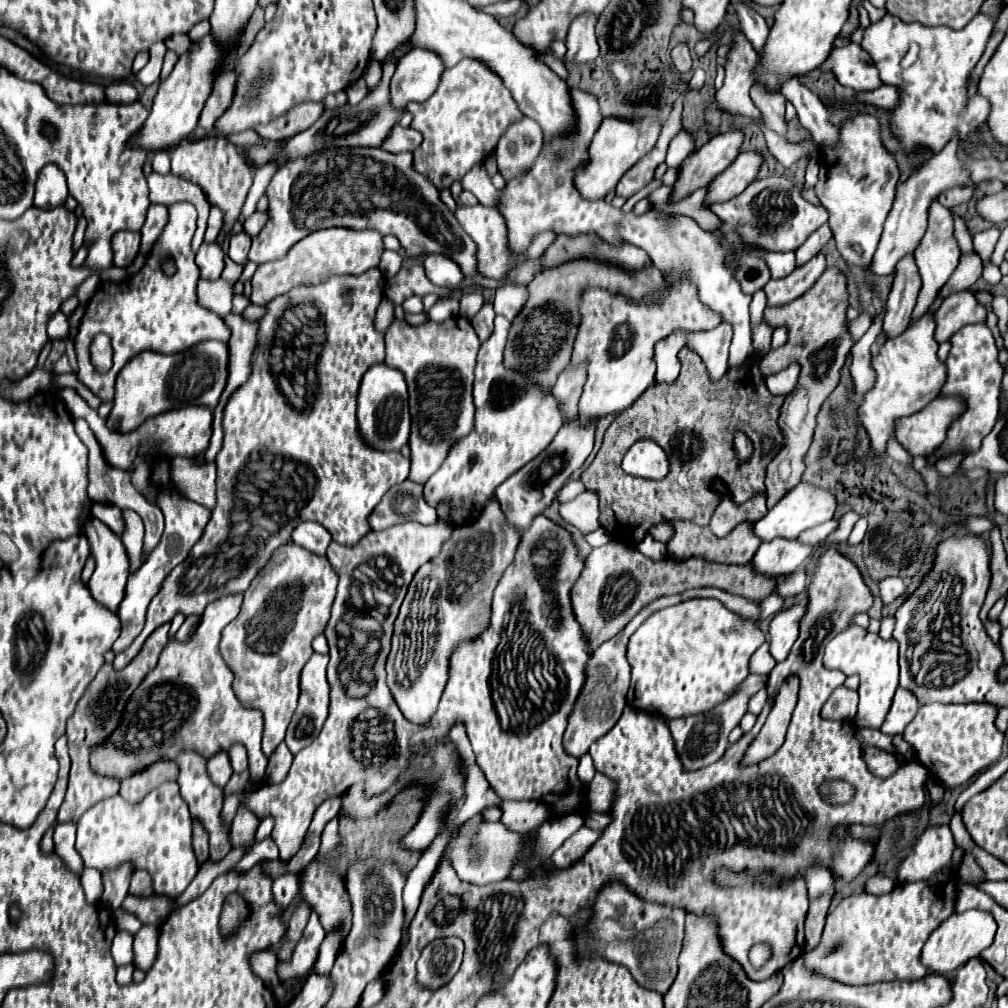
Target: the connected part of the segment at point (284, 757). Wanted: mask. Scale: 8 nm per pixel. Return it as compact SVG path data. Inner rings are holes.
M284 742L274 750L274 754L268 760L268 770L266 770L266 782L282 782L292 766L294 756L290 754L288 746L284 746Z

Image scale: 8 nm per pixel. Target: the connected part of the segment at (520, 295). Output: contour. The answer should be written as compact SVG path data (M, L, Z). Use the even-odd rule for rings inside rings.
M502 286L496 290L494 312L512 320L520 312L520 306L524 304L526 296L526 286Z

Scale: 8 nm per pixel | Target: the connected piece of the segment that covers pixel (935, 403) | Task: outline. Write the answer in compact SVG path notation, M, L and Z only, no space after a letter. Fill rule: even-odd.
M936 398L917 413L896 418L896 438L910 454L926 456L940 446L960 410L964 410L960 398Z

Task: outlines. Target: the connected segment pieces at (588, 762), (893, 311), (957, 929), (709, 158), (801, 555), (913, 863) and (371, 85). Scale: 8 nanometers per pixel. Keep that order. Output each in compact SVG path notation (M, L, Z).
M584 754L584 756L580 758L580 764L578 764L578 778L580 778L580 782L582 782L582 784L590 784L592 778L594 778L594 774L596 774L594 762L592 762L590 754Z
M906 254L896 264L896 278L888 296L888 312L884 316L884 336L896 338L908 326L914 300L920 292L920 276L914 264L914 256Z
M968 910L962 914L952 914L930 934L930 938L926 940L926 944L922 948L920 962L922 962L922 966L926 966L928 970L932 970L936 974L946 974L946 972L958 970L970 958L980 956L980 952L992 944L994 934L996 934L996 922L988 912Z
M730 130L710 138L704 146L694 150L680 166L678 178L672 186L670 202L682 200L698 188L706 188L720 172L724 172L740 152L742 130Z
M774 538L772 542L762 542L752 558L752 570L764 576L780 576L798 570L806 558L812 554L810 546L796 540Z
M948 826L928 828L918 836L912 854L900 864L898 880L900 882L916 882L930 880L934 874L944 870L958 872L960 866L954 864L952 854L956 850L954 836Z
M372 60L372 62L368 64L368 70L364 72L364 80L366 80L368 90L374 90L374 88L380 84L380 80L382 80L382 62Z

